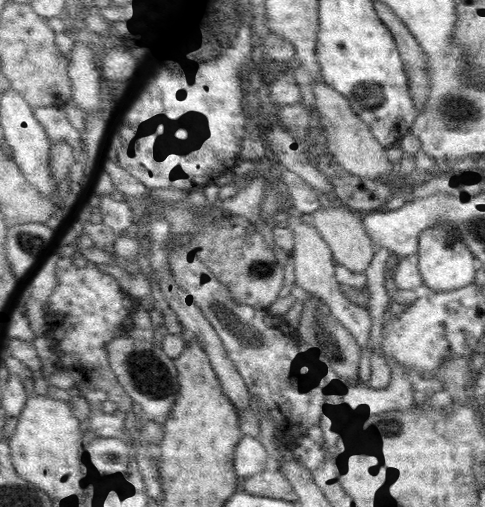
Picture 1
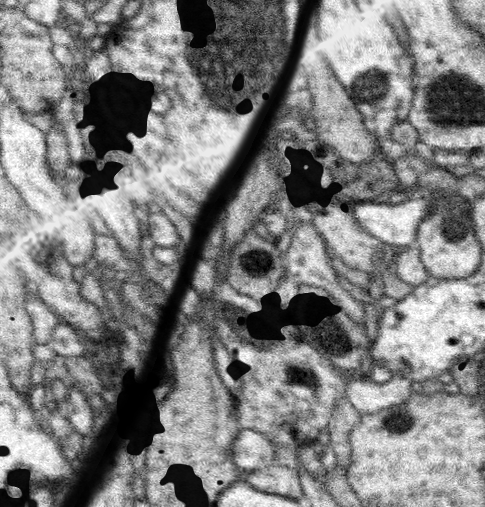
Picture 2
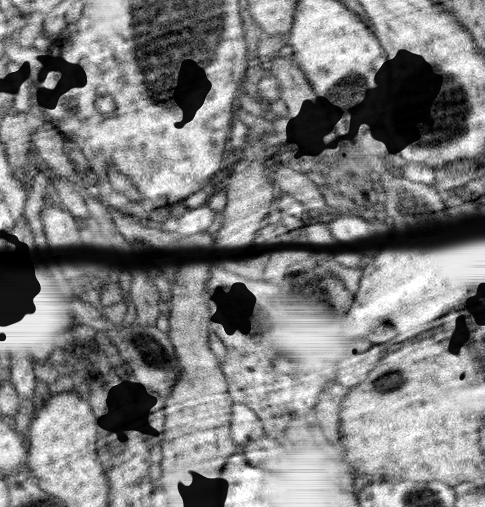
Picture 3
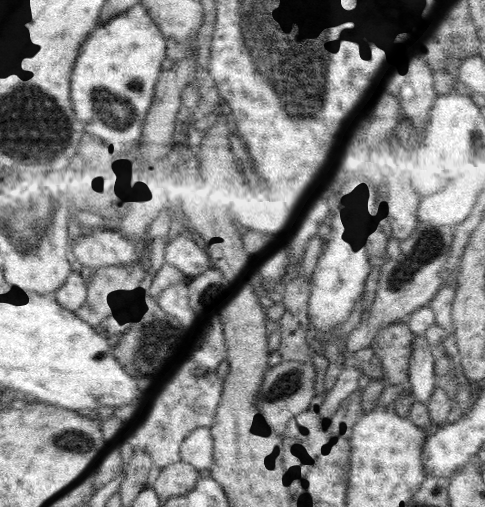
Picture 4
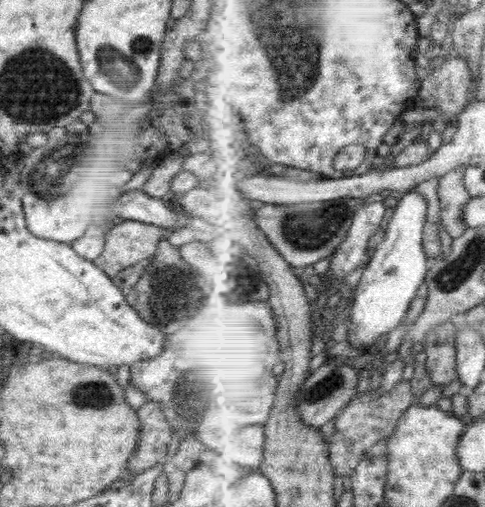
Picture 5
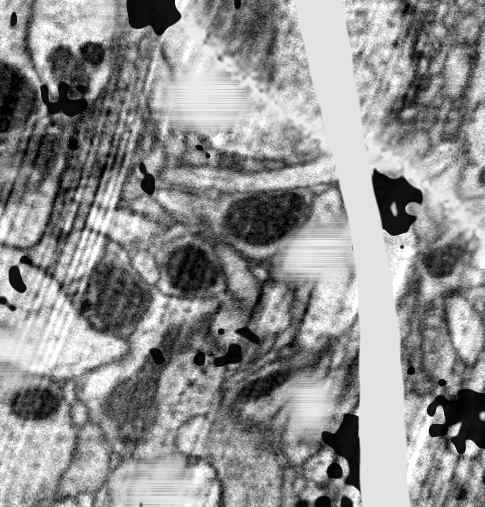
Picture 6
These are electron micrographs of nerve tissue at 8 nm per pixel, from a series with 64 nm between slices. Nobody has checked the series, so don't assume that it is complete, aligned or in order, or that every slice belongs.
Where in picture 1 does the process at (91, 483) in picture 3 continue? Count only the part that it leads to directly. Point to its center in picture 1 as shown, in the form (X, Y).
(45, 447)

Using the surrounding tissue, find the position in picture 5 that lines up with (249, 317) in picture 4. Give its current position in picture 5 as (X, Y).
(300, 313)

